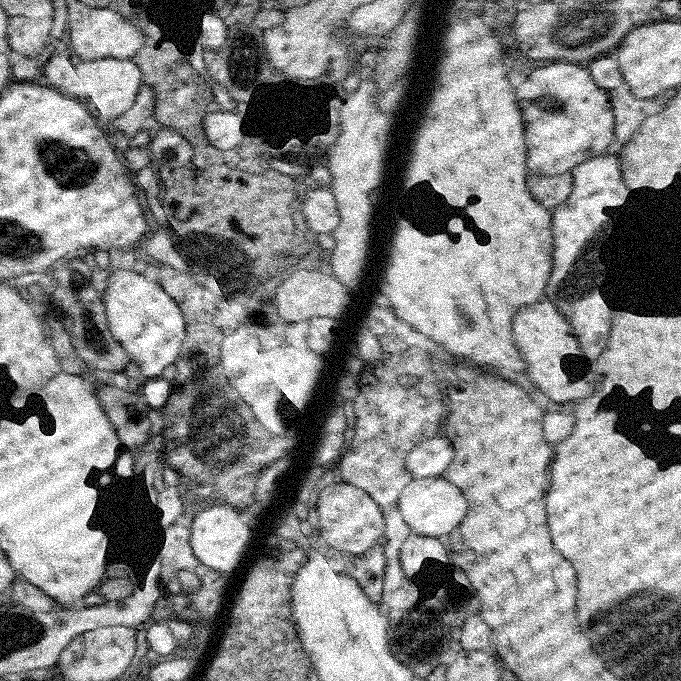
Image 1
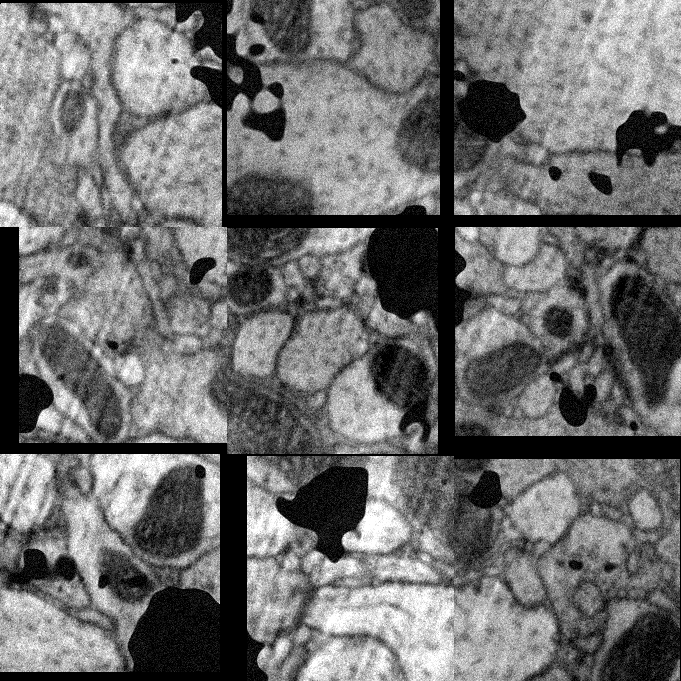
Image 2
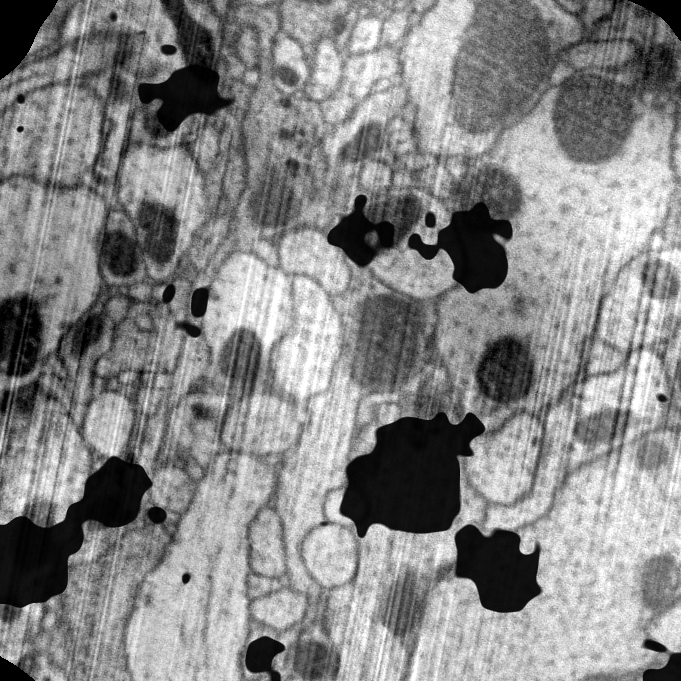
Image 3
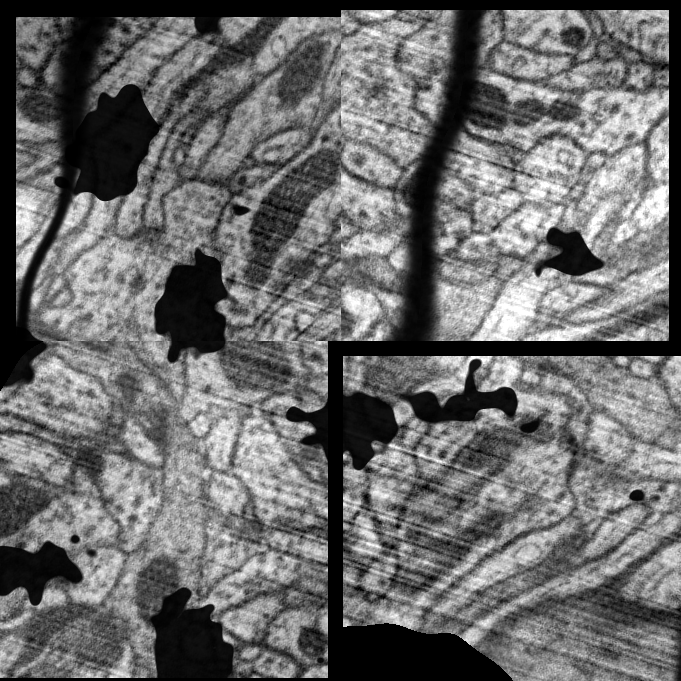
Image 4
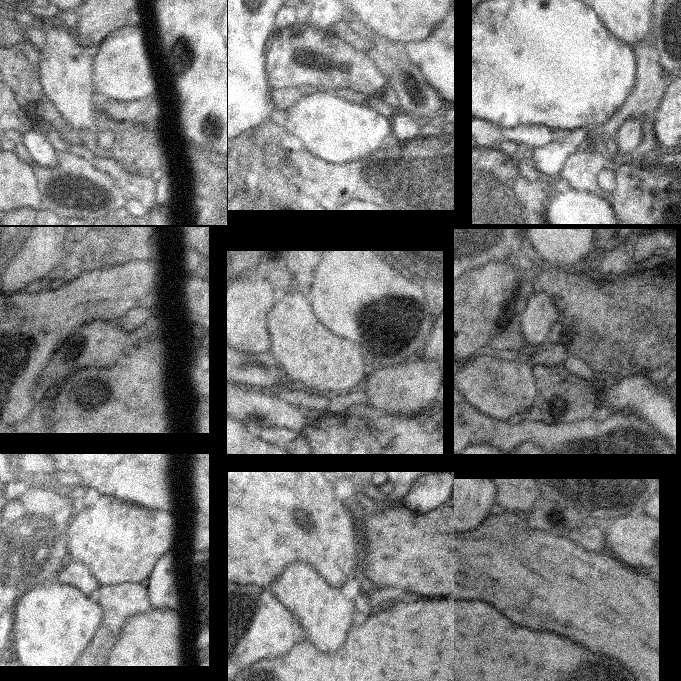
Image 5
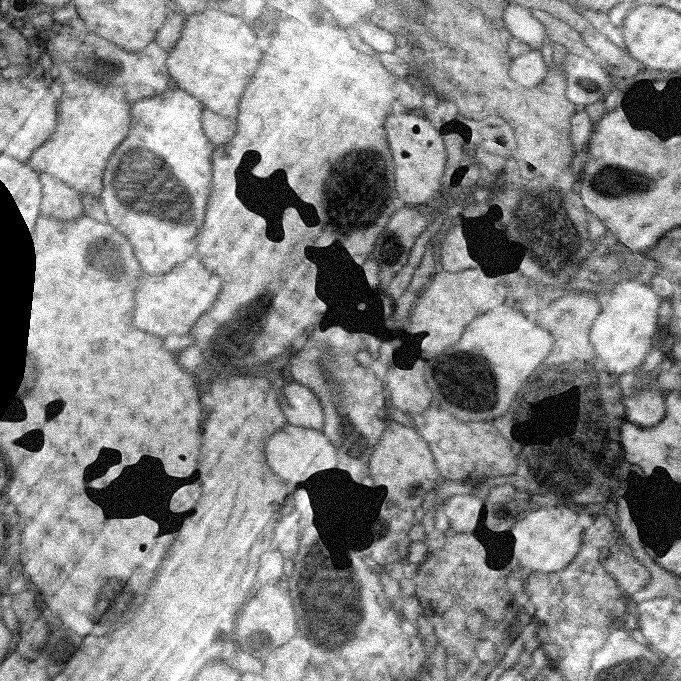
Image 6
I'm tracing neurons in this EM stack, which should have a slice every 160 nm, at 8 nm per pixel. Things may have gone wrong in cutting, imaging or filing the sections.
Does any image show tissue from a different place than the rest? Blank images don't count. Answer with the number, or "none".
4

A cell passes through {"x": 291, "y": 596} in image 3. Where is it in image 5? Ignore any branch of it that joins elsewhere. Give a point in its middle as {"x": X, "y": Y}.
{"x": 517, "y": 490}

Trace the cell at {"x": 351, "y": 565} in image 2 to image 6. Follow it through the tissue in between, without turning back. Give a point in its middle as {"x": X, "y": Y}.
{"x": 647, "y": 408}

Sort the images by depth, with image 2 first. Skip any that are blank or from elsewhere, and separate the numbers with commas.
2, 6, 5, 1, 3

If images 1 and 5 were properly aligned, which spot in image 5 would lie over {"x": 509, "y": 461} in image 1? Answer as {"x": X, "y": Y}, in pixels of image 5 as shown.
{"x": 426, "y": 552}

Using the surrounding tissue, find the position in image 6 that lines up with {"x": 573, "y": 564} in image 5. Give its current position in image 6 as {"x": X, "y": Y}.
{"x": 243, "y": 562}

